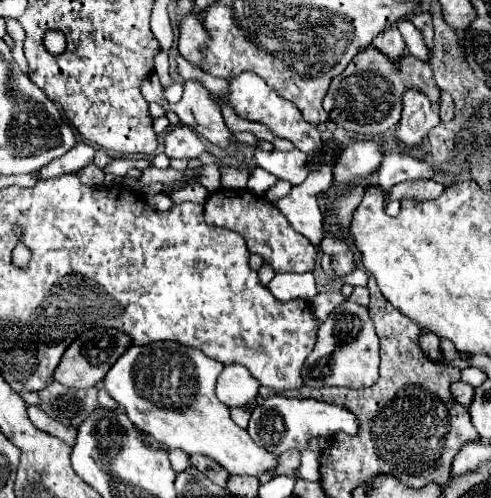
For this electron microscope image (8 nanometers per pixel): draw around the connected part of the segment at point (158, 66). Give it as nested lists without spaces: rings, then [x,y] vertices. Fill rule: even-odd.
[[[159,51],[159,55],[155,57],[155,73],[161,81],[161,85],[167,89],[173,81],[171,81],[171,75],[169,75],[169,53],[167,51]]]

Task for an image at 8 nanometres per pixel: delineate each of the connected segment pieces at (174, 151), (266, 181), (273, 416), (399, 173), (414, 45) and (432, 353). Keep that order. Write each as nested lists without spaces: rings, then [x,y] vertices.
[[[175,125],[167,135],[165,135],[165,155],[175,159],[193,159],[199,157],[207,151],[205,143],[201,141],[201,137],[197,137],[197,133],[193,133],[193,129],[185,127],[185,125]]]
[[[257,167],[257,169],[255,169],[255,173],[249,177],[247,187],[249,187],[253,193],[261,195],[261,193],[269,191],[277,181],[279,181],[279,179],[277,179],[277,177],[273,177],[273,173],[269,173],[269,171],[265,171],[265,169]]]
[[[273,395],[263,401],[263,405],[257,405],[251,413],[247,433],[255,443],[275,455],[285,453],[287,449],[299,449],[301,451],[301,467],[299,475],[307,477],[309,481],[319,481],[319,453],[313,453],[307,449],[309,439],[313,437],[329,437],[337,431],[345,431],[347,435],[357,433],[357,419],[353,413],[349,413],[343,407],[337,407],[333,403],[317,401],[317,399],[295,399],[295,397],[281,397]]]
[[[387,153],[385,161],[381,163],[381,167],[377,171],[377,175],[379,175],[377,185],[385,193],[385,213],[387,215],[397,215],[399,209],[401,209],[401,203],[399,201],[389,201],[389,195],[391,195],[391,189],[395,187],[395,183],[407,181],[407,179],[419,179],[419,177],[429,179],[429,177],[433,177],[433,167],[423,163],[423,161],[413,159],[409,155]]]
[[[403,19],[403,21],[397,23],[397,29],[399,29],[399,33],[403,35],[409,53],[413,53],[415,57],[419,57],[419,59],[423,59],[423,61],[429,61],[429,51],[427,51],[425,43],[423,43],[421,33],[413,27],[413,23],[407,21],[407,19]]]
[[[423,333],[419,337],[421,351],[431,359],[431,361],[441,361],[441,349],[439,349],[439,337],[433,333]]]

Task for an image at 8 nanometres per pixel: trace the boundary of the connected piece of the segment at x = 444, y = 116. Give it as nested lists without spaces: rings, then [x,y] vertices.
[[[441,91],[439,115],[441,115],[441,121],[451,121],[451,117],[453,117],[453,99],[451,99],[451,95],[445,93],[445,91]]]

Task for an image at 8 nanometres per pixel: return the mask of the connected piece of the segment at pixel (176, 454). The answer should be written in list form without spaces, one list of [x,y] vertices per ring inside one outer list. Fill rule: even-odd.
[[[181,450],[169,452],[168,457],[171,466],[176,473],[180,473],[181,470],[184,471],[191,466],[189,455]]]

